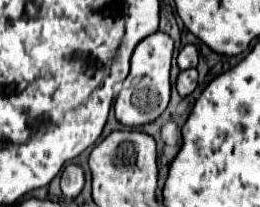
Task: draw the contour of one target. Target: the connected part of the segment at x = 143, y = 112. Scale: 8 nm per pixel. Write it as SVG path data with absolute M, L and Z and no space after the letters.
M156 31L148 35L140 45L134 49L130 75L124 79L122 89L114 103L114 113L120 125L136 129L158 119L170 101L170 61L172 61L172 39L170 35Z

